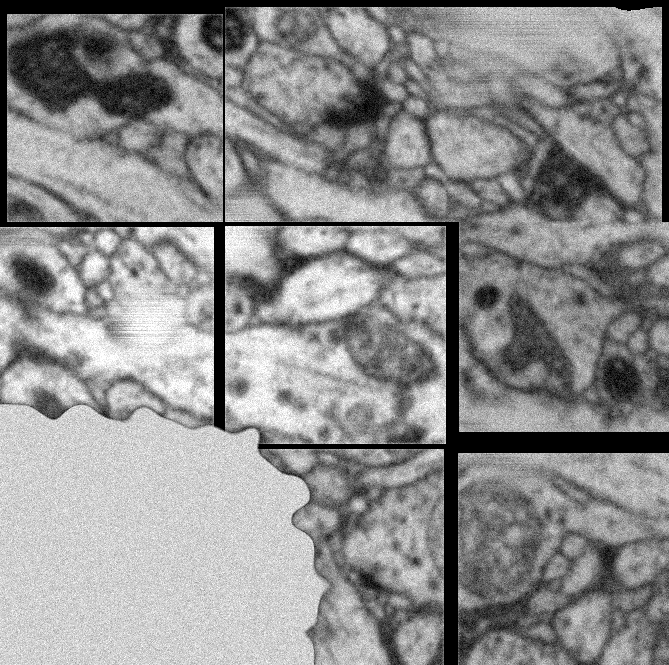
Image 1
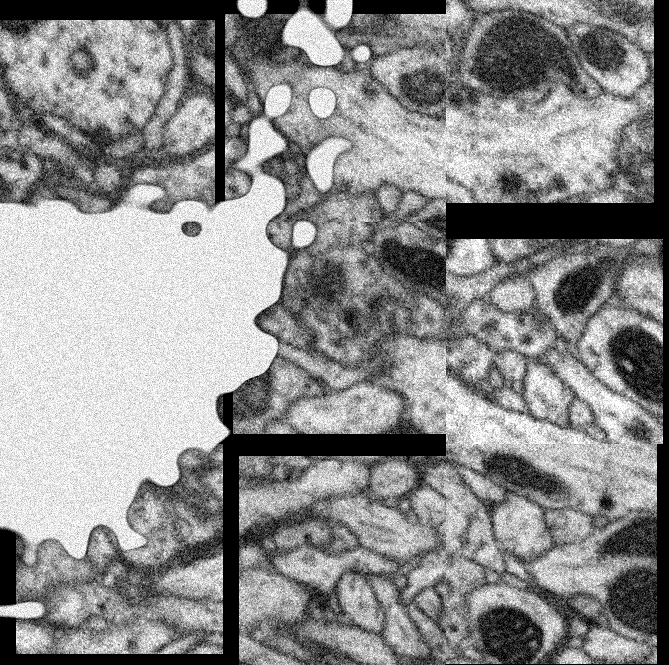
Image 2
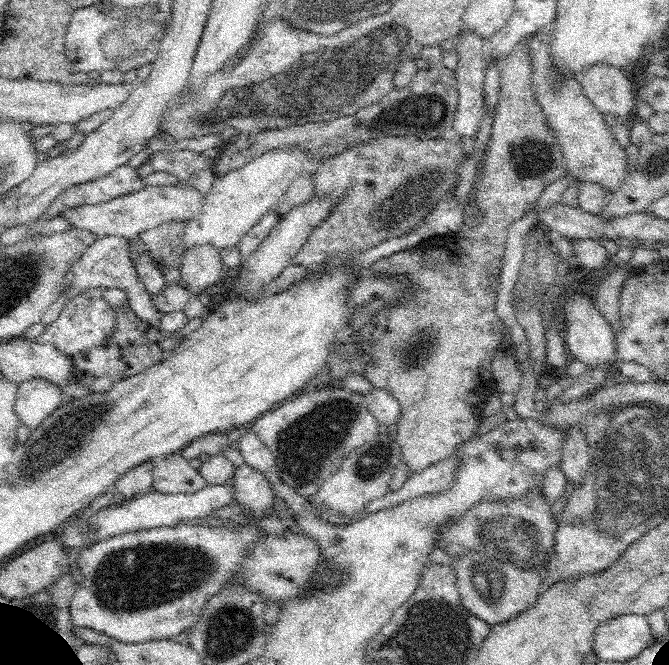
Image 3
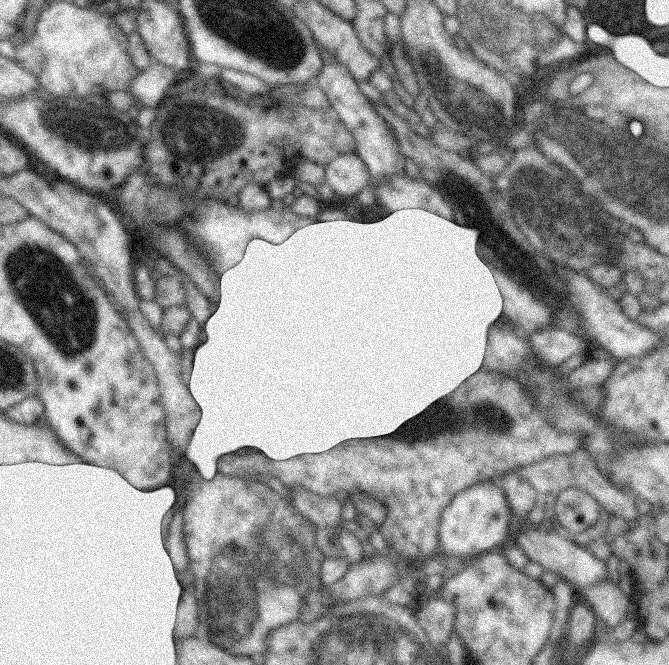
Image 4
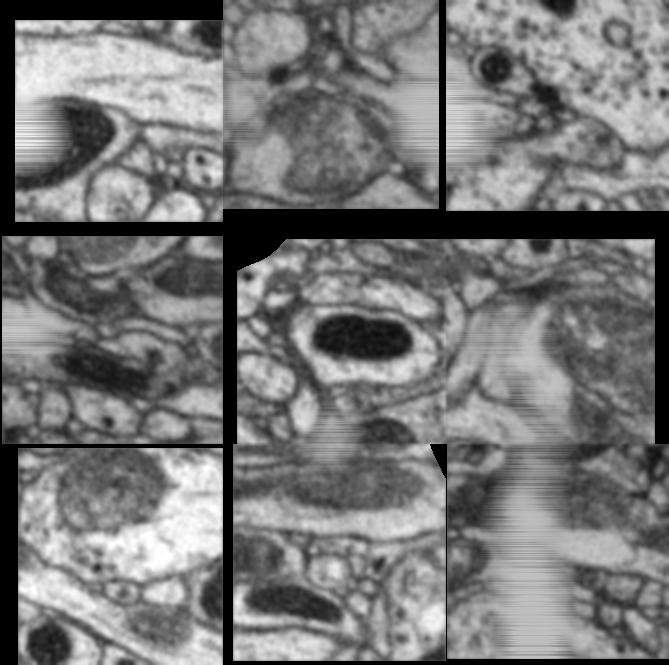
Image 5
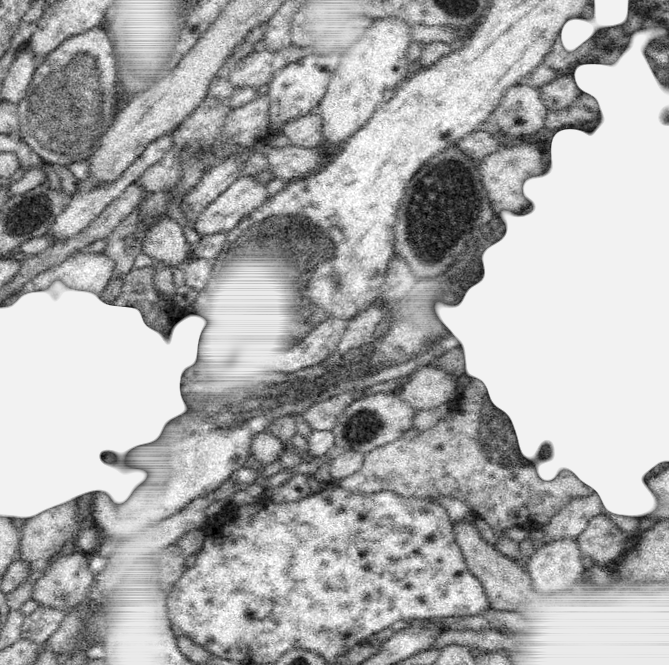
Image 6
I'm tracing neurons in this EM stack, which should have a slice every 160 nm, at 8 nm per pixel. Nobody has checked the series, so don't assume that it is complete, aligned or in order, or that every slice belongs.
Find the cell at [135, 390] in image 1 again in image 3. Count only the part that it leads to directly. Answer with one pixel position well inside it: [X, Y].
[254, 492]

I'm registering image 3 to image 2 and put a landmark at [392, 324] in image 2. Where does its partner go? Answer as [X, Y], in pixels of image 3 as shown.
[305, 371]

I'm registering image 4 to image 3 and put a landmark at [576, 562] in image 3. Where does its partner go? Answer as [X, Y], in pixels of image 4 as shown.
[239, 652]

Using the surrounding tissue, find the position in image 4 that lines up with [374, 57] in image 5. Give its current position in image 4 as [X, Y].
[482, 622]

